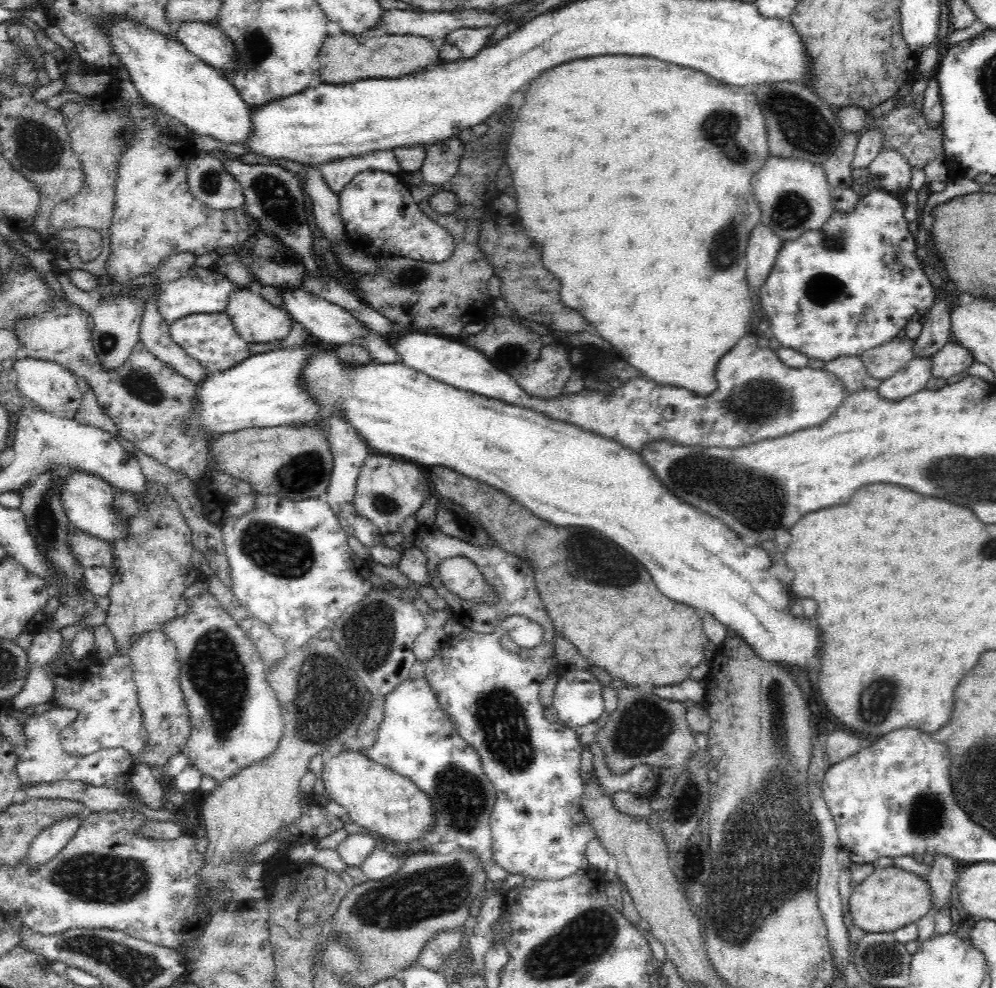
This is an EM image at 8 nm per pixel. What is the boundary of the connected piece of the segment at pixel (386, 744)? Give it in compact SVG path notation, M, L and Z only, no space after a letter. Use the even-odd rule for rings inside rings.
M424 676L420 679L402 681L394 690L385 695L385 711L382 722L379 724L377 739L369 749L362 749L363 754L378 764L389 768L398 775L409 778L417 785L418 789L431 798L435 812L435 824L432 832L435 835L434 842L456 842L459 850L465 850L479 858L482 869L486 873L486 880L496 884L508 873L494 861L491 854L491 826L490 816L494 811L497 792L494 784L483 772L478 753L458 735L454 725L444 715L442 707L430 691L428 681Z

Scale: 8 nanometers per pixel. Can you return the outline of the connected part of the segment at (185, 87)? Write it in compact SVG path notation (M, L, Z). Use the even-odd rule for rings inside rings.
M114 14L98 16L97 24L101 24L102 31L106 32L110 44L110 54L115 54L124 66L125 77L128 78L144 98L144 102L153 104L168 118L176 118L178 122L193 130L196 134L211 136L226 144L240 144L250 136L250 108L236 91L220 69L206 64L194 56L172 34L162 35L149 30L143 24L129 20L127 16L117 18Z

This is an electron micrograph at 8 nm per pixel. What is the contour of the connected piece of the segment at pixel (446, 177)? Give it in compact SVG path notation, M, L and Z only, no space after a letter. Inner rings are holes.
M458 135L426 146L426 158L419 169L422 183L442 186L448 182L459 169L464 150L465 145L462 144Z

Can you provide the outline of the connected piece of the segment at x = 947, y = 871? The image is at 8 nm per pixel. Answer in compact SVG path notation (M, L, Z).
M935 855L934 864L928 870L926 876L927 883L932 891L932 902L934 912L945 910L943 907L950 907L950 898L958 878L958 870L954 866L959 866L956 860L944 855Z

